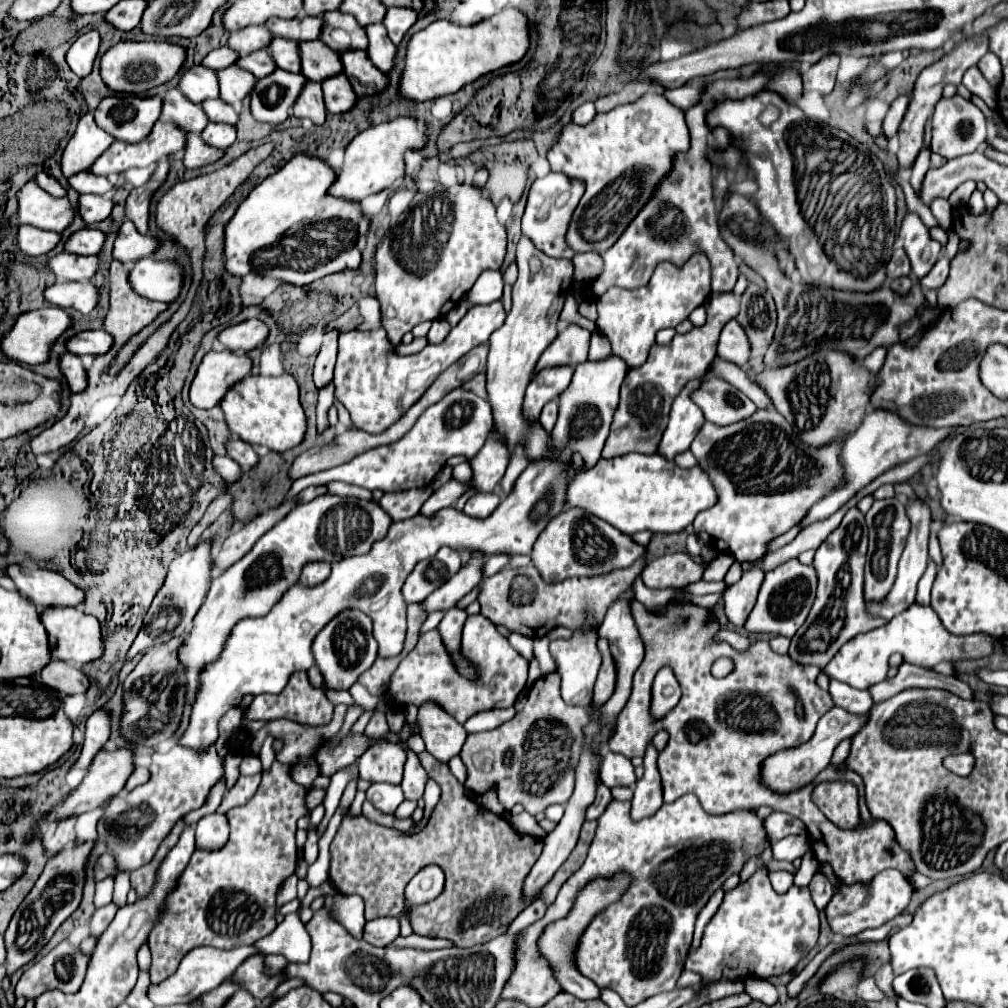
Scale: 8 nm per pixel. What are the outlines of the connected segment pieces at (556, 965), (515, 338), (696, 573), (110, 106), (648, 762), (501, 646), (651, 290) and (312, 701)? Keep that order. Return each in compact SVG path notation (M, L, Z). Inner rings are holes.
M616 875L614 879L598 879L598 881L592 881L590 885L586 885L582 889L582 893L578 895L578 901L574 905L574 909L570 911L570 915L562 921L556 921L554 925L548 925L548 929L544 931L544 935L540 937L540 953L550 961L562 989L582 1001L592 1001L592 999L598 999L600 997L600 989L590 981L586 979L584 975L580 975L572 963L572 957L574 957L574 949L578 945L578 939L580 935L584 933L584 929L588 927L588 923L594 919L596 913L600 913L604 907L608 907L610 903L618 901L622 897L622 893L626 891L626 885L630 883L630 877L626 875Z
M522 237L516 253L518 279L512 287L512 311L508 313L504 325L496 329L490 337L488 353L488 397L494 413L494 425L502 433L510 451L516 443L522 443L530 459L540 459L548 455L550 435L536 423L528 423L522 415L524 391L532 379L532 369L544 349L558 335L558 317L564 299L574 281L574 265L570 259L554 259L544 255L528 237Z
M674 553L652 559L642 571L642 581L650 589L666 589L666 587L686 587L702 579L706 565L694 563L686 553Z
M110 95L100 101L100 105L94 111L94 119L98 127L108 131L114 139L126 141L126 143L138 143L150 135L150 127L158 121L162 111L162 99L158 95L152 97L136 97L136 95Z
M652 743L644 753L644 777L636 781L634 799L632 799L632 817L644 819L650 817L658 807L662 807L662 777L658 777L658 751Z
M472 615L466 619L462 631L462 653L478 667L478 681L466 681L458 675L436 629L422 633L416 647L400 661L398 669L390 677L386 689L388 703L396 709L404 709L406 703L420 705L424 701L434 701L458 723L466 723L468 717L480 711L514 705L528 679L528 661L512 649L508 639L496 631L492 621L482 615Z
M694 253L682 267L658 263L652 281L640 289L608 289L598 303L596 327L610 339L612 355L626 361L628 369L644 365L658 329L676 327L710 295L710 263L704 253Z
M298 671L298 673L294 673L294 677L290 677L286 689L280 695L254 697L244 719L264 719L264 721L292 719L302 725L326 725L332 719L332 709L334 709L334 705L328 701L328 697L322 693L322 689L310 685L306 671Z

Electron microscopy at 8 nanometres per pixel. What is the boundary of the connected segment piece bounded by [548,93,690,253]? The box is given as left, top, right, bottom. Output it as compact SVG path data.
M646 93L638 101L620 105L608 113L598 113L592 123L580 127L580 125L566 125L564 131L558 137L558 143L548 151L548 161L552 171L562 171L568 177L582 179L586 183L586 193L576 207L568 233L566 243L576 253L596 251L602 253L610 249L618 237L626 231L626 225L636 217L638 209L650 201L650 195L654 195L654 189L658 189L658 181L670 173L672 159L678 153L686 153L690 149L690 131L684 121L684 111L672 105L664 93Z

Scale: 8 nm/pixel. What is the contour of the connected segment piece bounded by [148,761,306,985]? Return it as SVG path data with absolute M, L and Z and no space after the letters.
M274 761L272 769L262 773L260 789L254 797L240 807L228 811L230 821L230 839L218 851L194 849L190 863L184 873L178 877L176 887L166 895L166 917L154 925L154 933L150 933L148 945L152 953L150 963L150 981L152 985L162 983L166 977L174 975L182 957L198 945L208 945L216 949L234 949L240 945L252 945L258 939L270 935L276 927L276 893L280 885L294 873L298 853L296 853L296 821L306 817L304 807L304 787L296 785L290 779L290 765L282 765Z

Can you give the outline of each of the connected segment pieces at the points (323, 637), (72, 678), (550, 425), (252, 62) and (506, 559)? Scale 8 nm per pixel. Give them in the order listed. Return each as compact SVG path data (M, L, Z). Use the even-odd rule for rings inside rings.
M344 611L316 635L312 651L316 657L316 665L322 671L326 689L348 691L358 681L358 677L372 667L372 663L378 657L378 643L372 635L372 621L364 613Z
M52 661L50 665L46 665L40 673L40 681L62 697L86 693L90 689L90 679L64 661Z
M558 399L550 401L542 413L540 413L540 425L550 433L554 429L554 423L556 423L556 415L558 415Z
M260 49L260 51L254 51L254 53L246 55L246 57L242 57L238 61L238 65L244 67L244 69L248 69L250 73L254 73L258 79L270 75L276 69L274 59L270 57L270 53L266 49Z
M494 553L494 555L490 555L486 559L486 563L484 563L484 577L490 577L490 575L498 573L508 563L510 563L510 555L508 553Z

